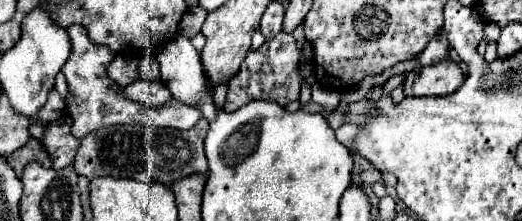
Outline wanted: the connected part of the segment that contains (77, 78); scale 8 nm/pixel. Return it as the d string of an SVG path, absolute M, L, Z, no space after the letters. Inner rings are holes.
M73 24L67 28L67 34L71 38L71 54L69 54L69 60L65 62L65 66L61 68L61 72L67 78L71 94L75 94L75 98L77 98L77 106L67 106L67 112L73 118L71 130L77 138L85 138L93 130L113 126L113 124L131 124L133 122L133 124L143 124L143 126L167 126L167 128L181 128L181 130L197 124L199 110L195 110L183 102L177 102L175 98L171 102L167 102L167 106L161 106L161 108L147 108L141 102L123 98L119 94L117 84L107 76L107 66L115 58L109 52L109 48L101 46L101 44L93 44L89 40L89 32L85 26Z

